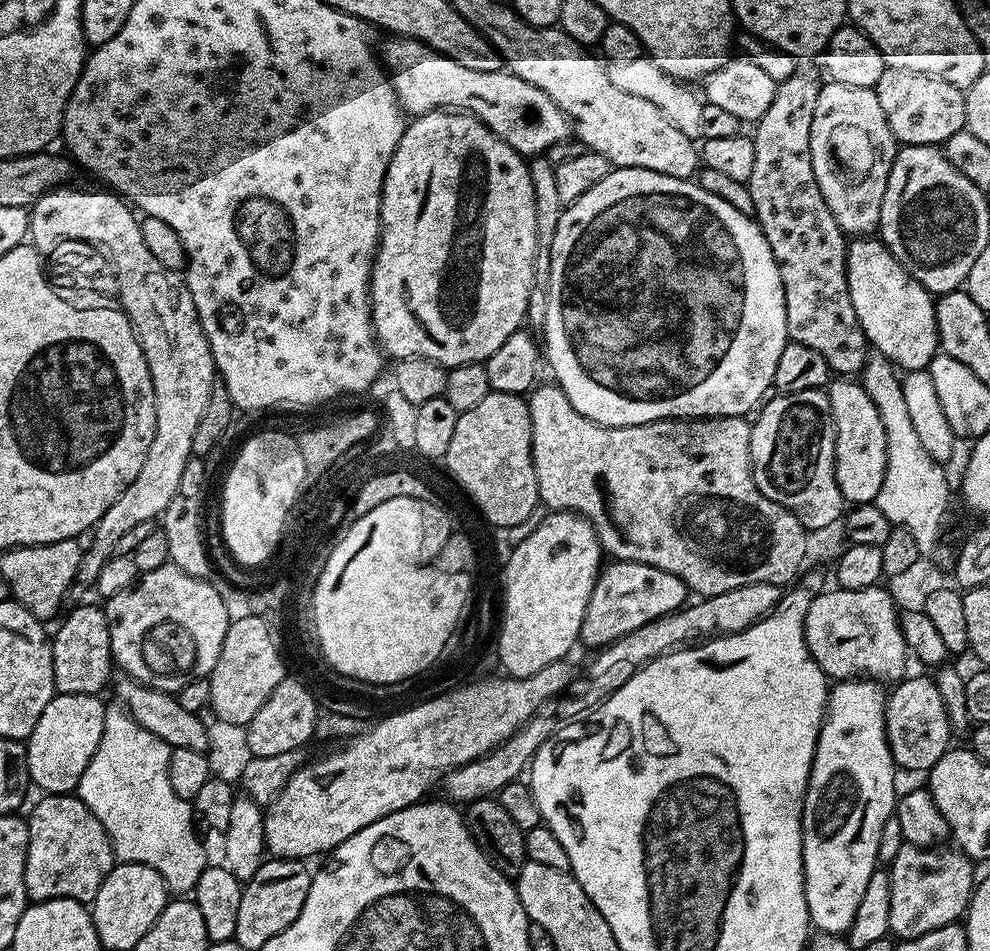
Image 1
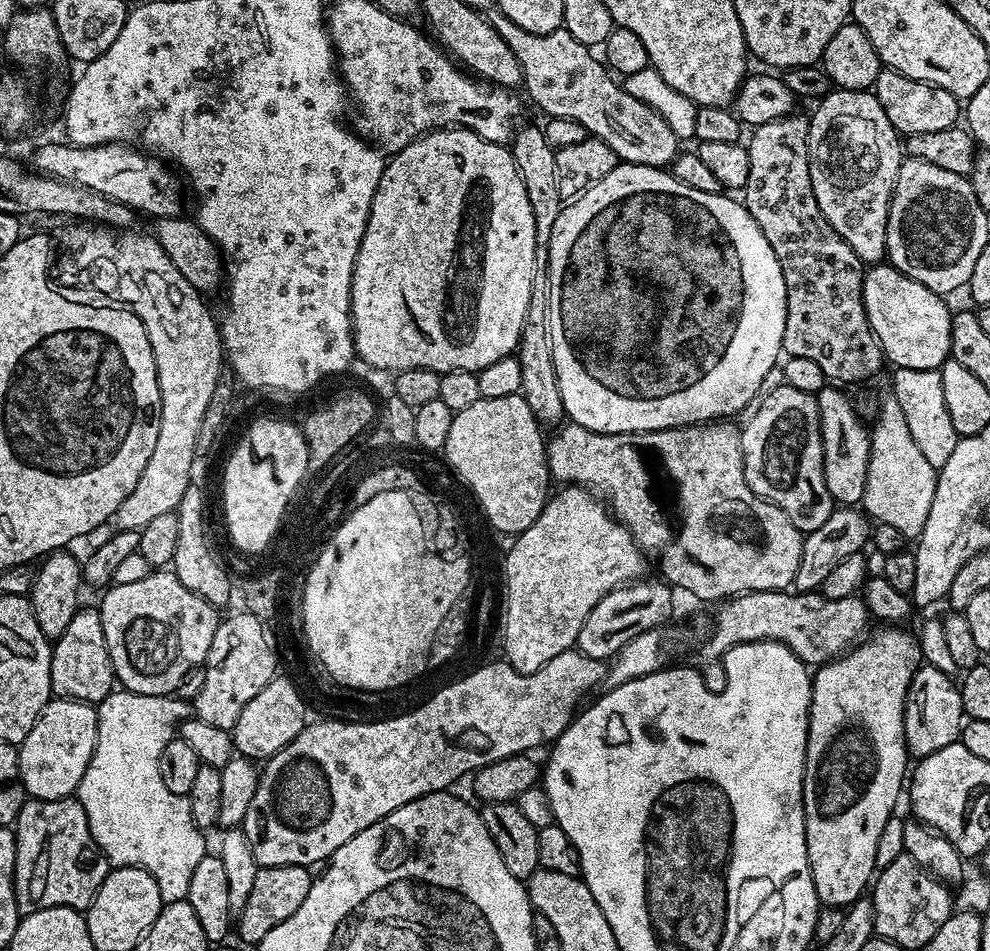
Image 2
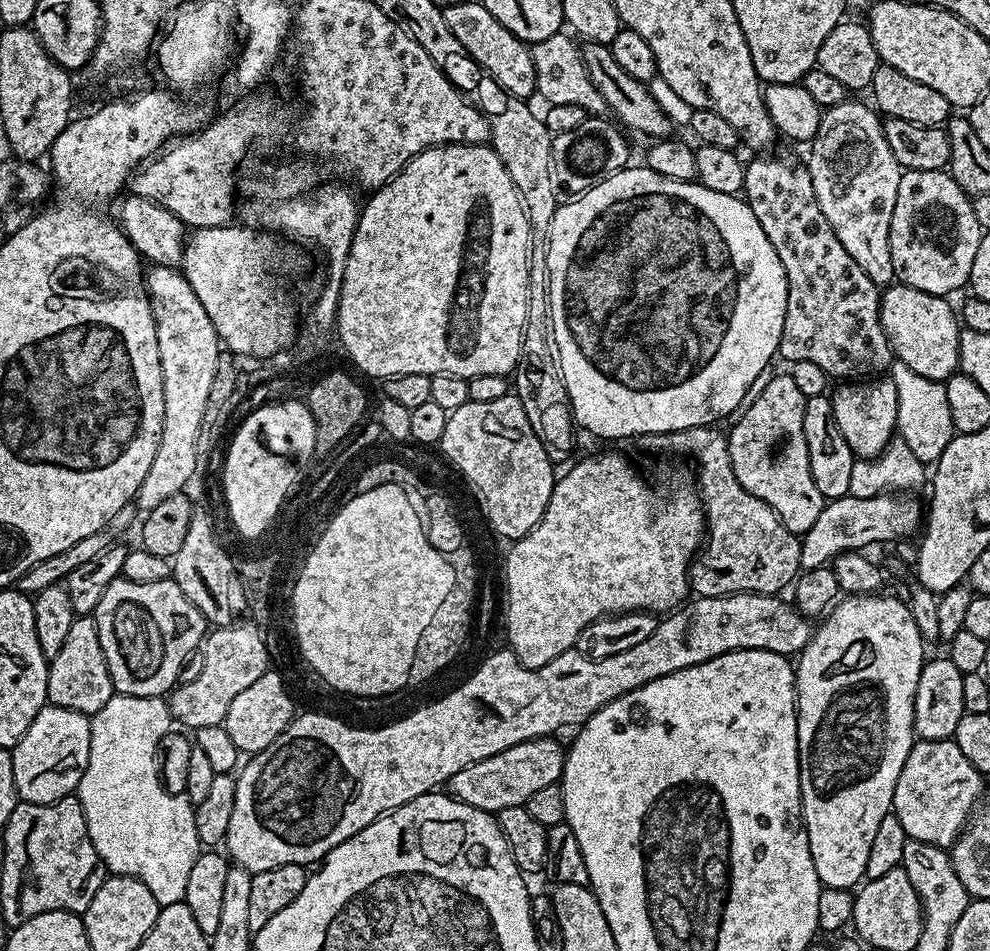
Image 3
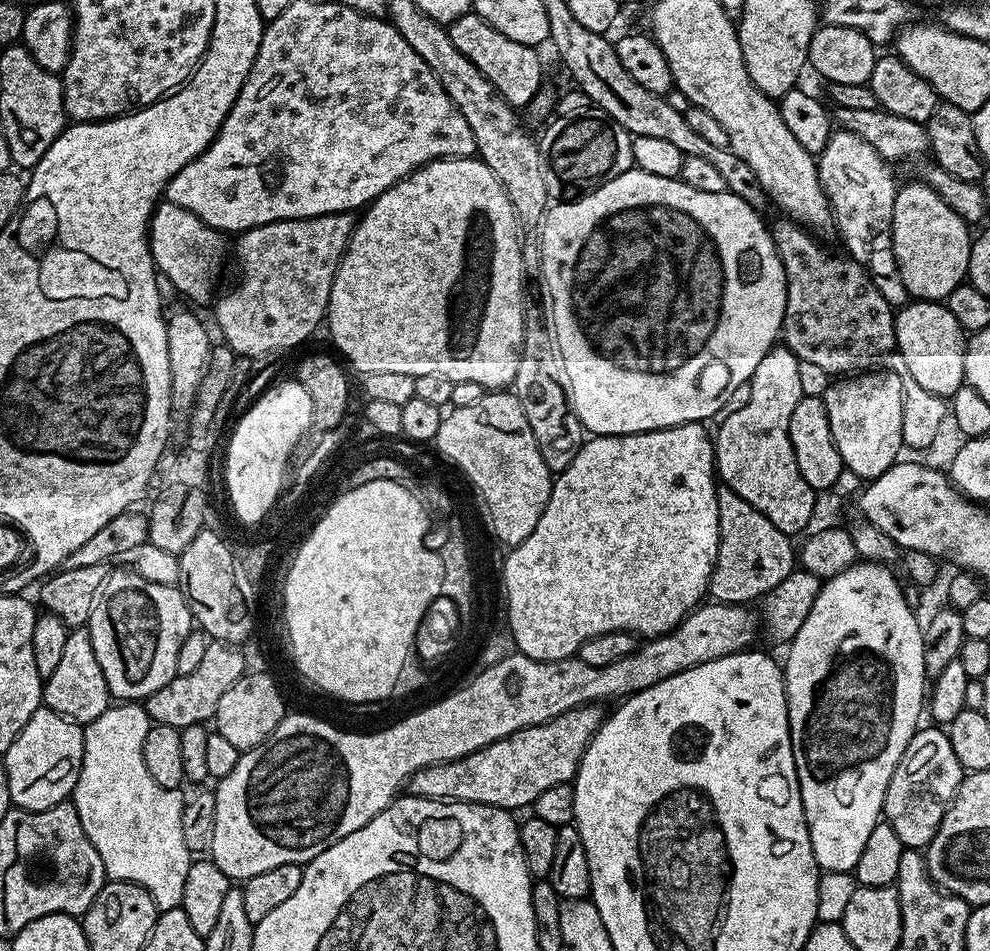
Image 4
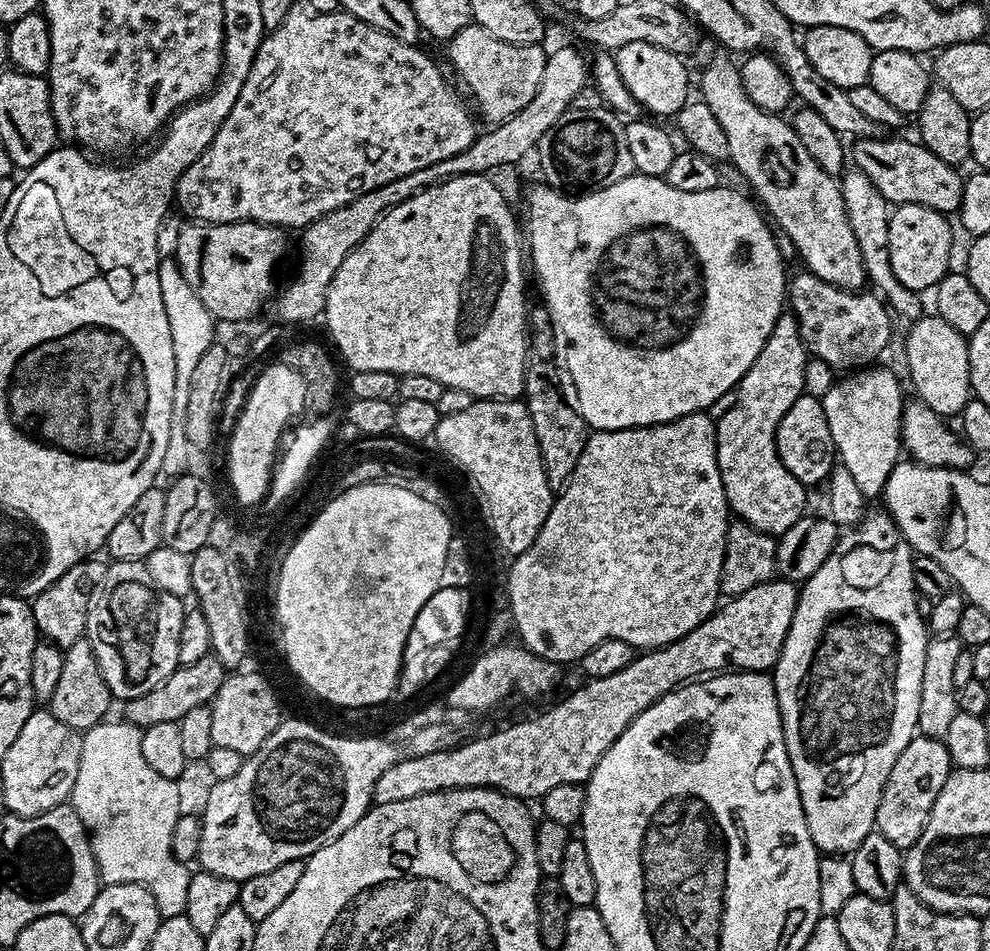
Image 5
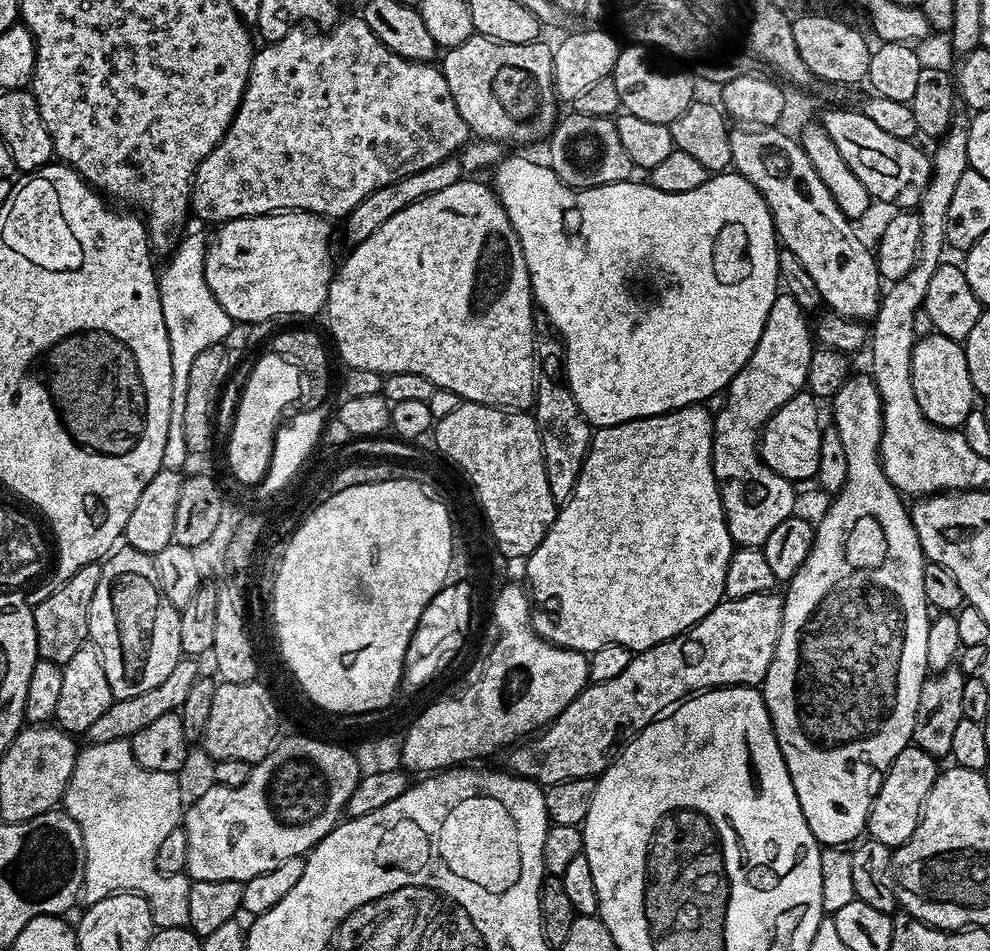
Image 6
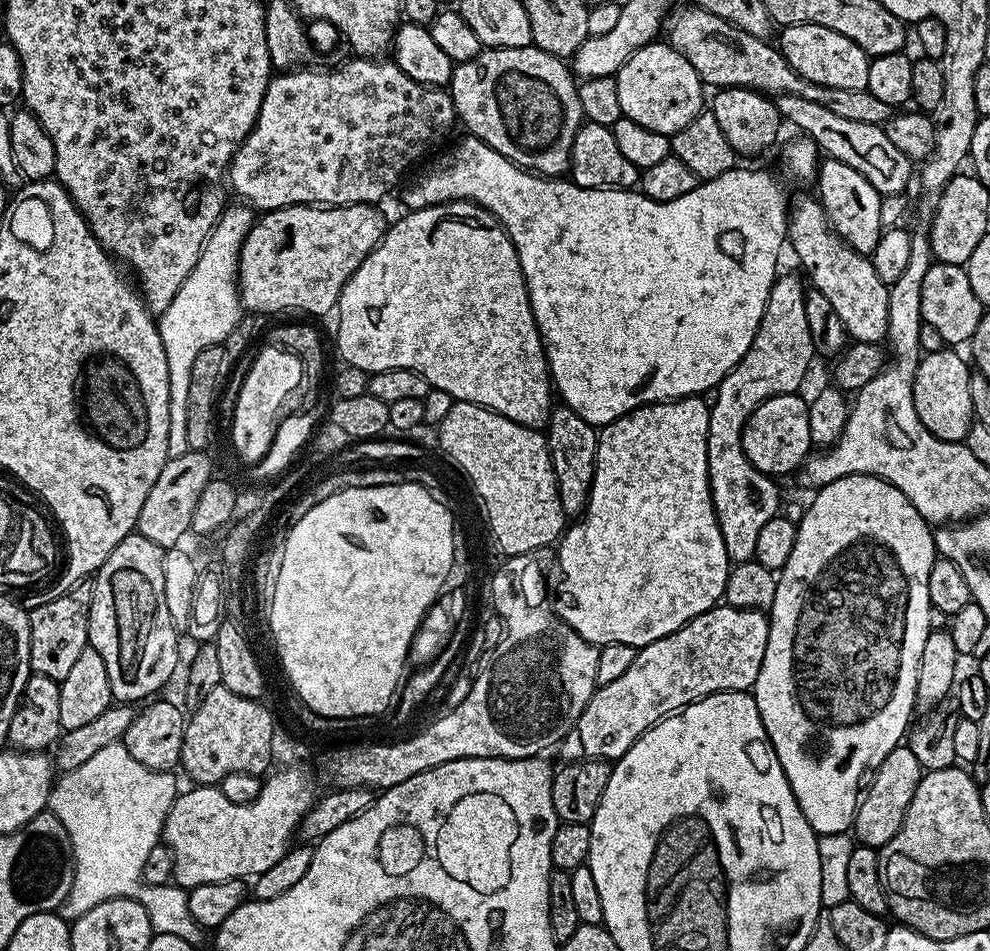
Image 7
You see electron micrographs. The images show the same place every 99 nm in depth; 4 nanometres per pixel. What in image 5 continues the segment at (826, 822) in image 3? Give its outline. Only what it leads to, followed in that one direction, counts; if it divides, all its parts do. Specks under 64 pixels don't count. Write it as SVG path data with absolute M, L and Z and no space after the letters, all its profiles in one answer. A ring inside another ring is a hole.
M869 511L864 519L851 530L845 531L832 552L814 570L811 578L803 581L800 588L798 606L794 610L794 618L790 622L790 630L786 634L786 642L780 651L780 657L774 671L772 681L776 687L778 710L782 718L782 730L786 742L786 754L790 758L790 766L794 770L794 778L798 782L798 794L802 802L802 810L806 814L806 826L810 830L810 838L817 849L824 854L851 854L856 851L862 838L874 831L876 811L882 790L886 786L886 778L890 770L894 770L894 762L898 762L898 754L906 750L906 746L917 735L919 695L922 692L923 660L930 636L926 631L926 620L919 616L912 573L912 547L904 540L903 534L893 522L887 511Z

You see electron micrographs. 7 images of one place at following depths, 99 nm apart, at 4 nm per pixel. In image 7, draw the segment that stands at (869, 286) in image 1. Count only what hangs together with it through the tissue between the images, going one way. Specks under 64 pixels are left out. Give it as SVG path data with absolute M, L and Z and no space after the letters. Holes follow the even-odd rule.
M945 346L940 352L927 353L916 368L912 393L918 418L922 418L922 426L926 426L926 430L938 438L960 442L967 437L974 417L970 402L970 364L956 352L959 351Z

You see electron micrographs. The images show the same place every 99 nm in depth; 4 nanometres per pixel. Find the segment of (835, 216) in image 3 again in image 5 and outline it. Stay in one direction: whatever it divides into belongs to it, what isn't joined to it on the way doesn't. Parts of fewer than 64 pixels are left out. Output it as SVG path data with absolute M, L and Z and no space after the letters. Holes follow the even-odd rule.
M859 170L843 173L839 181L840 193L844 199L844 209L848 215L850 226L854 230L854 238L858 238L858 250L862 250L862 262L867 283L882 297L885 305L890 309L893 317L915 322L926 315L926 308L921 293L911 292L906 286L898 282L894 275L894 266L890 266L890 226L888 218L890 205L884 195L877 190L874 182L866 178L866 174Z

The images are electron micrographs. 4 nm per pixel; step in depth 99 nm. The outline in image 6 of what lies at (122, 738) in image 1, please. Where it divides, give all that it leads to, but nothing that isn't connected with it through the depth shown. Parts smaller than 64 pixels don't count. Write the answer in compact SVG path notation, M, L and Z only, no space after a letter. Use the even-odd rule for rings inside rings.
M111 740L101 744L88 744L79 749L76 765L70 782L64 791L63 811L78 822L84 843L84 890L82 900L85 905L102 902L102 898L116 892L137 892L145 896L152 907L152 923L157 929L187 928L190 918L190 886L192 880L184 872L164 876L154 866L154 854L166 839L166 834L181 823L186 799L180 793L181 777L175 772L155 772L146 770L132 753L128 740Z

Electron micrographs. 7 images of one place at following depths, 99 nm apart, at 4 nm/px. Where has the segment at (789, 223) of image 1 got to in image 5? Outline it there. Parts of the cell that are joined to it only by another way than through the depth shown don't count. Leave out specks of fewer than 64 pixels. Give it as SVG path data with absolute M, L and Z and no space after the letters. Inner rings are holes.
M800 270L800 273L796 277L791 277L790 283L786 288L786 296L790 301L790 308L792 304L792 309L790 309L791 315L794 317L796 329L800 332L800 341L804 343L804 347L809 355L809 357L826 362L834 370L839 370L841 373L848 374L853 370L859 370L866 368L877 363L876 360L880 355L882 357L889 351L889 344L894 337L894 331L892 331L892 323L894 323L893 317L890 315L889 309L886 307L883 299L875 291L872 290L845 290L843 288L836 288L832 284L827 284L822 282L822 278L818 278L814 273L807 270Z

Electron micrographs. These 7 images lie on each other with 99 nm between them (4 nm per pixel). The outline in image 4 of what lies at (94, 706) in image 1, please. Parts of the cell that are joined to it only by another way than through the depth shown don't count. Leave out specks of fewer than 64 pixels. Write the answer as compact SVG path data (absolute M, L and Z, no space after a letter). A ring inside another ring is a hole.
M41 706L2 754L12 804L28 812L65 803L76 789L84 761L84 728Z

